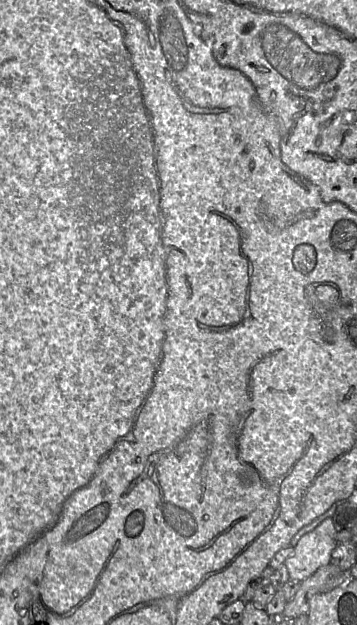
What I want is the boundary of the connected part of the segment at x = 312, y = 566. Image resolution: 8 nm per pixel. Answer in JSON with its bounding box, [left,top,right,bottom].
[284,518,337,581]

